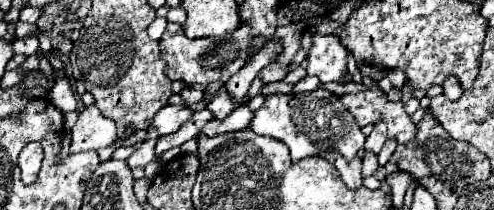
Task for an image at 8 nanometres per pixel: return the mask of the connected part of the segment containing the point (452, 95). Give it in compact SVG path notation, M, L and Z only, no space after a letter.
M449 78L449 80L443 84L443 88L445 88L445 96L447 96L449 100L459 100L459 96L463 94L463 88L461 88L459 82L455 82L453 78Z

